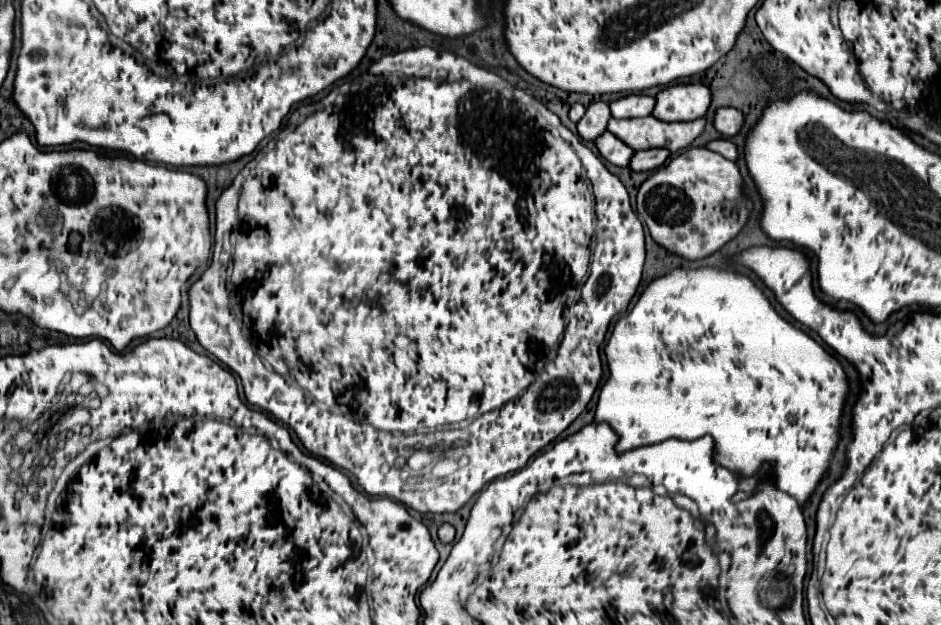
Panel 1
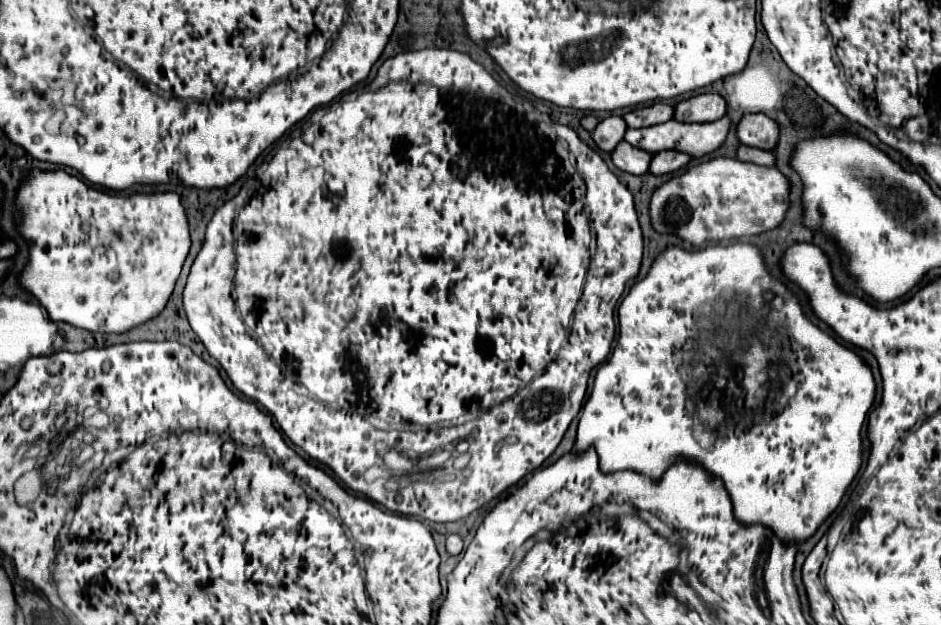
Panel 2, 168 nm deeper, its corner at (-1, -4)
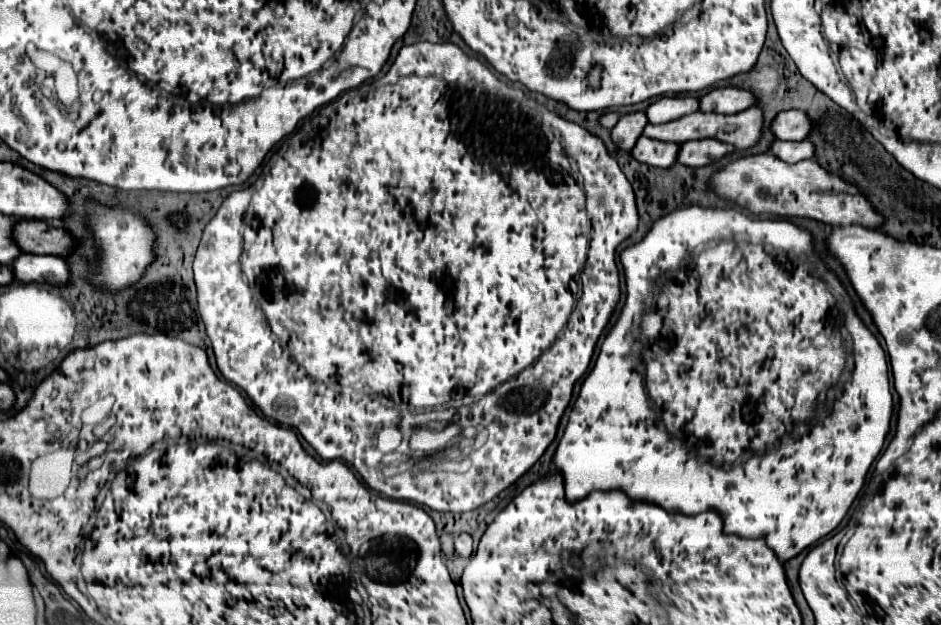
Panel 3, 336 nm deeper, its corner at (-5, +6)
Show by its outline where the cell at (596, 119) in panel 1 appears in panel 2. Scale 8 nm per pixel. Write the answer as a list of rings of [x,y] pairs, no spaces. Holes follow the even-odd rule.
[[[608,116],[598,124],[592,138],[594,138],[594,142],[598,144],[600,150],[612,154],[614,148],[622,142],[626,130],[628,130],[628,124],[624,122],[622,116]]]

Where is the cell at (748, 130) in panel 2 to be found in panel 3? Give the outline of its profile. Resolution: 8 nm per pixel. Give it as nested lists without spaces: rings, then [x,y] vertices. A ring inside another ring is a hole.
[[[800,110],[778,112],[770,124],[770,132],[778,140],[804,140],[810,132],[810,120]]]

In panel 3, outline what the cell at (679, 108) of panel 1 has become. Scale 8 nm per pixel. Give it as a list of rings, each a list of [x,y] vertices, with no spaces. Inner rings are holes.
[[[714,88],[700,98],[702,112],[720,112],[720,114],[736,114],[754,104],[754,96],[740,88]]]

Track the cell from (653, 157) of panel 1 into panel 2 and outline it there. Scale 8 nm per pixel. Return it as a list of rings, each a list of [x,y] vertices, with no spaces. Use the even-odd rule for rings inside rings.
[[[664,150],[664,152],[654,154],[654,160],[650,162],[650,172],[652,174],[670,174],[670,172],[684,168],[690,160],[692,160],[692,156],[686,156],[686,152]]]

